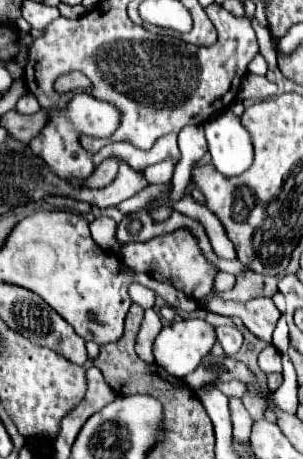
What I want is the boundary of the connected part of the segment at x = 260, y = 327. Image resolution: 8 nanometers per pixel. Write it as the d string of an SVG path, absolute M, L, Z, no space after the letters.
M209 298L205 310L221 316L239 316L247 330L257 338L265 340L267 344L271 344L273 330L277 326L277 320L281 318L281 312L277 310L271 298L255 298L249 302Z

